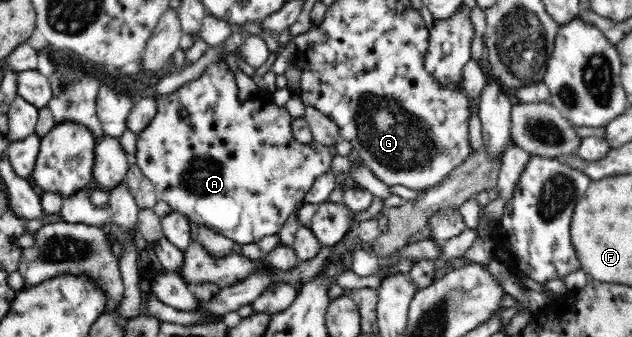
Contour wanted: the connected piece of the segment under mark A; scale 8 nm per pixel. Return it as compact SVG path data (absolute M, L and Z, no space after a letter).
M224 61L213 62L196 80L187 82L181 89L175 93L169 94L167 97L157 97L159 104L159 112L155 114L153 121L137 134L137 152L136 164L141 171L151 180L155 186L157 199L166 201L173 210L182 213L186 217L190 217L201 228L210 227L213 231L222 233L225 237L232 239L235 243L257 243L261 241L265 235L276 235L279 233L285 220L291 213L297 210L299 205L303 205L305 196L313 187L314 181L325 171L329 171L331 159L337 155L336 146L322 146L313 140L309 145L299 143L294 138L289 120L291 119L289 112L284 107L277 105L261 105L257 101L241 101L239 99L239 91L235 84L233 70L229 70Z

